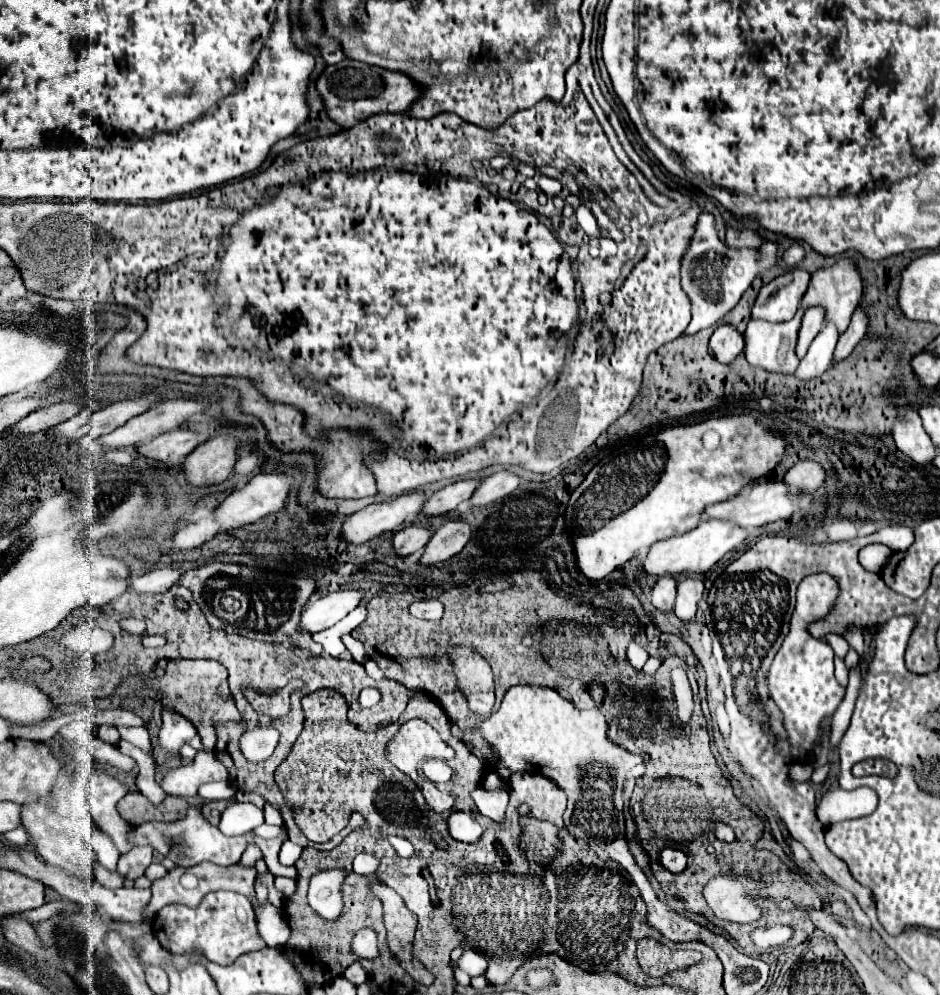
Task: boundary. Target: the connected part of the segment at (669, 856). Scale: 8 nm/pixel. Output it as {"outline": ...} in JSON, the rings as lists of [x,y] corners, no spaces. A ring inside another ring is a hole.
{"outline":[[[667,846],[667,848],[663,848],[663,850],[661,850],[659,860],[661,860],[661,864],[663,864],[669,872],[673,872],[673,874],[675,874],[675,870],[683,870],[683,868],[685,868],[687,856],[685,856],[685,852],[683,852],[683,850]]]}

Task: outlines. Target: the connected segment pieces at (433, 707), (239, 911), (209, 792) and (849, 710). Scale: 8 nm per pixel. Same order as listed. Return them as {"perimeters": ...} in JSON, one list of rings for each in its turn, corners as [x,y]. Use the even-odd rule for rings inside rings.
{"perimeters":[[[[427,696],[413,698],[413,700],[407,704],[407,708],[405,708],[405,712],[403,712],[401,716],[403,716],[403,722],[407,722],[407,720],[411,720],[411,718],[421,718],[421,720],[429,722],[443,738],[447,738],[447,740],[449,740],[449,738],[455,738],[455,736],[451,734],[451,730],[449,730],[447,714],[443,712],[443,708],[441,708],[437,702],[429,700]]],[[[229,890],[209,892],[195,910],[183,908],[179,904],[161,908],[153,918],[153,934],[161,942],[161,946],[173,954],[199,952],[207,960],[221,966],[231,964],[243,952],[267,946],[257,932],[257,920],[249,898]]],[[[213,782],[213,784],[205,784],[199,790],[199,796],[203,800],[229,800],[231,796],[235,796],[235,788],[231,788],[231,784],[227,782]]],[[[853,668],[849,672],[849,686],[847,686],[845,698],[841,700],[839,708],[835,710],[835,716],[833,716],[833,722],[831,722],[831,746],[833,748],[839,746],[839,740],[843,738],[845,730],[849,728],[849,720],[851,720],[851,714],[853,714],[853,708],[855,708],[859,688],[861,688],[861,676],[859,676],[859,670]]]]}

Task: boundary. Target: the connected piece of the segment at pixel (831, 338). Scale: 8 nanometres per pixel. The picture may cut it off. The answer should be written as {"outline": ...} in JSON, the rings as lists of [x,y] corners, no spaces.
{"outline":[[[831,324],[823,326],[823,330],[815,336],[809,352],[805,354],[805,358],[801,360],[801,364],[793,372],[793,376],[799,380],[813,380],[813,378],[821,376],[831,364],[837,338],[839,338],[839,332],[835,332],[835,328],[831,328]]]}

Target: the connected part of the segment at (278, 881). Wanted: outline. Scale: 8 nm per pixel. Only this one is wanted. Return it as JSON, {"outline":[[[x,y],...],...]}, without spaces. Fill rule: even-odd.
{"outline":[[[275,878],[275,888],[279,892],[283,892],[285,896],[293,896],[295,894],[295,880],[291,880],[291,878]]]}

